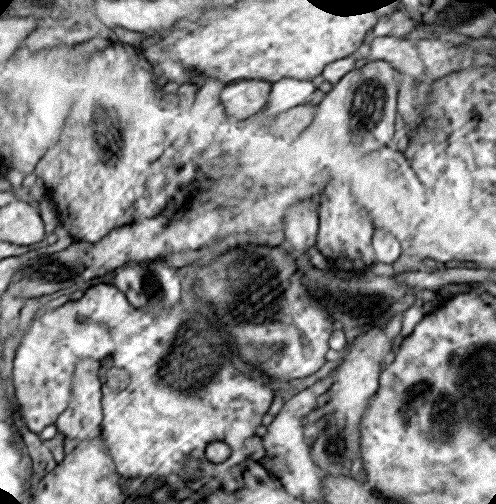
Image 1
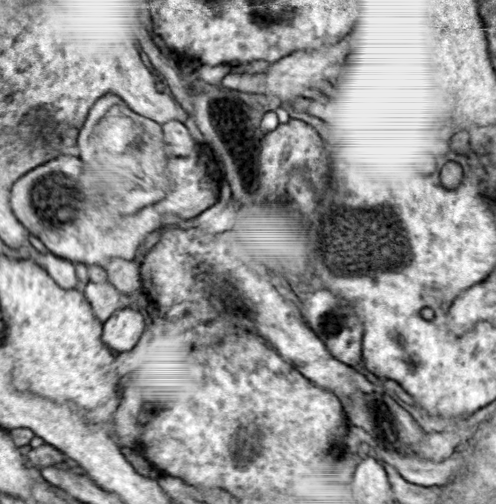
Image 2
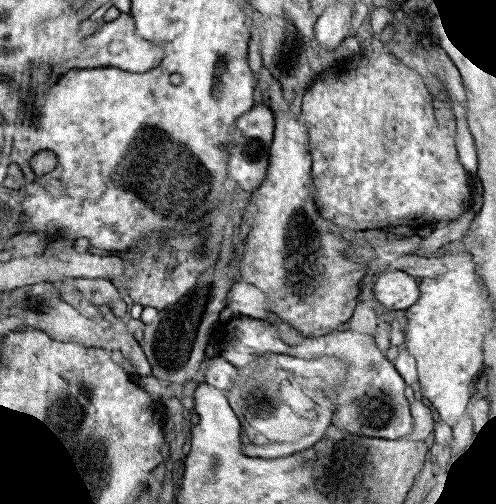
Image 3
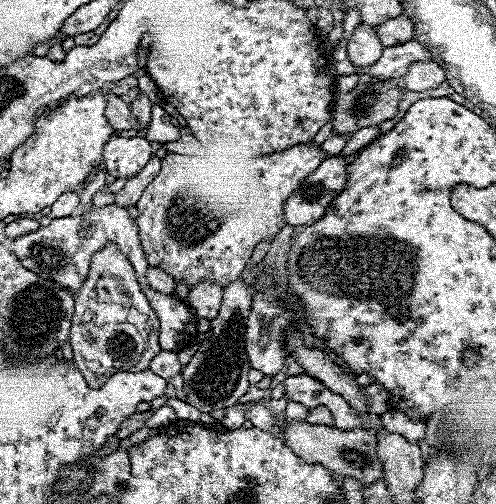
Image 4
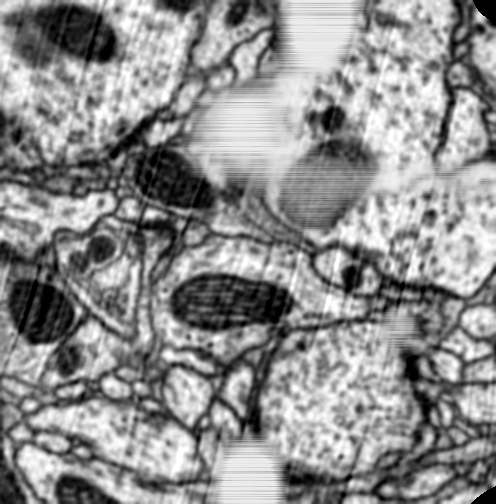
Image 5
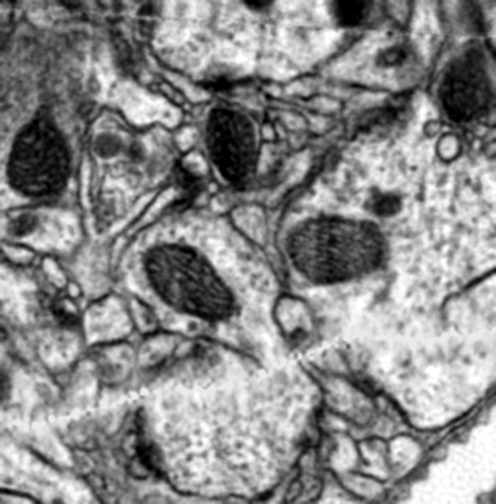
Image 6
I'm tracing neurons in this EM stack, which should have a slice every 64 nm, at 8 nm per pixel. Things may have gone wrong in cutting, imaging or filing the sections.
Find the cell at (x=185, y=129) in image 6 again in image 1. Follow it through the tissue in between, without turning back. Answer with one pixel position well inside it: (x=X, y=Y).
(x=386, y=249)

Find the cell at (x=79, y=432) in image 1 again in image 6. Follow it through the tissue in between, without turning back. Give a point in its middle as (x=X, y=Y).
(x=483, y=306)

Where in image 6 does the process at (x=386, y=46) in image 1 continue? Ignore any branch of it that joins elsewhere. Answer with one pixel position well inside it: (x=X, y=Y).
(x=21, y=256)

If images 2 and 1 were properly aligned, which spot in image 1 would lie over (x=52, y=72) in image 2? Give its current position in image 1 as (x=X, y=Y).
(x=476, y=169)

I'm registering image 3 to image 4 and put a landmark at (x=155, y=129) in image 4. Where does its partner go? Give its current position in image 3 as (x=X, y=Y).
(x=397, y=254)

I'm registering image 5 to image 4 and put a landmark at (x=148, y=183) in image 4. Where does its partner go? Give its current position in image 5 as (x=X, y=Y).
(x=184, y=352)

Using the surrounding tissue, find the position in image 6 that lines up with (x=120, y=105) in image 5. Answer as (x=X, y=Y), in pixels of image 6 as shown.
(x=239, y=53)

